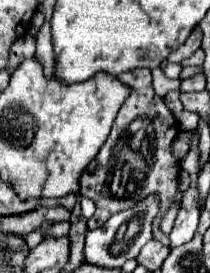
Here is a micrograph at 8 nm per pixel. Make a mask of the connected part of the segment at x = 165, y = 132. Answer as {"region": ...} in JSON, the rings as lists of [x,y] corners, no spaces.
{"region":[[[133,69],[121,73],[119,79],[131,87],[131,95],[123,103],[109,139],[81,175],[81,195],[93,199],[97,205],[95,215],[87,223],[89,229],[101,227],[113,213],[127,209],[149,193],[157,193],[165,201],[165,209],[173,207],[173,197],[179,193],[177,161],[171,155],[177,121],[153,91],[151,69]]]}

